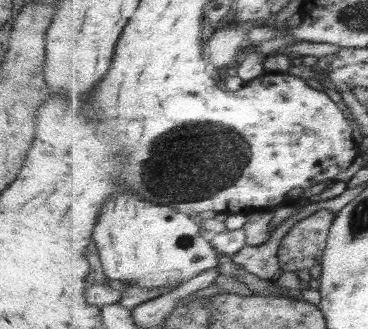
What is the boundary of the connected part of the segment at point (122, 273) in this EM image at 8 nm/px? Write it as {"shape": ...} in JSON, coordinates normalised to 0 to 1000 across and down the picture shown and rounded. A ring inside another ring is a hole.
{"shape":[[[332,578],[299,602],[272,650],[253,723],[269,748],[264,760],[291,845],[353,857],[356,869],[473,869],[595,802],[592,760],[524,657],[389,608],[359,578]]]}

